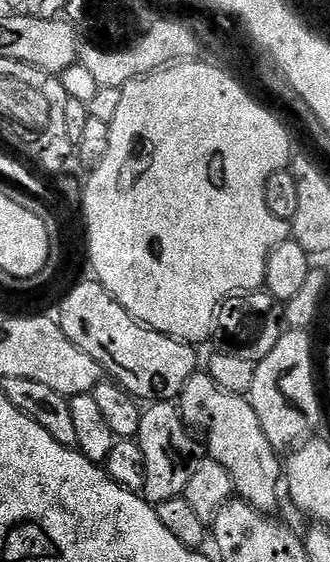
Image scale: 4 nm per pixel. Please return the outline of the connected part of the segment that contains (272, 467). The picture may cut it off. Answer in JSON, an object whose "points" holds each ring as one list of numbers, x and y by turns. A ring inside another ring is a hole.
{"points":[[197,372,185,380,185,388,181,388,177,405,179,415,188,427,200,426,207,433,206,453,221,464,232,478,234,493,253,508,274,511,279,494,281,498,281,458,269,444,250,401,242,394,225,392,206,372]]}

